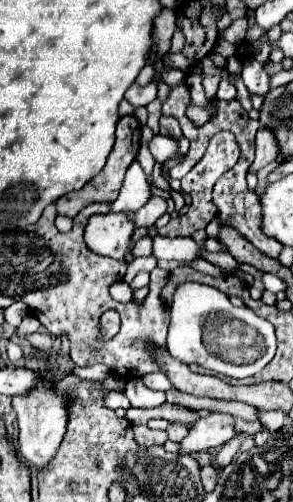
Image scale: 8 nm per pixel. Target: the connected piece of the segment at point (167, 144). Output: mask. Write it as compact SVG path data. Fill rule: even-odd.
M153 136L153 140L149 142L149 150L155 158L155 162L165 164L169 158L175 158L177 154L177 142L169 136Z

